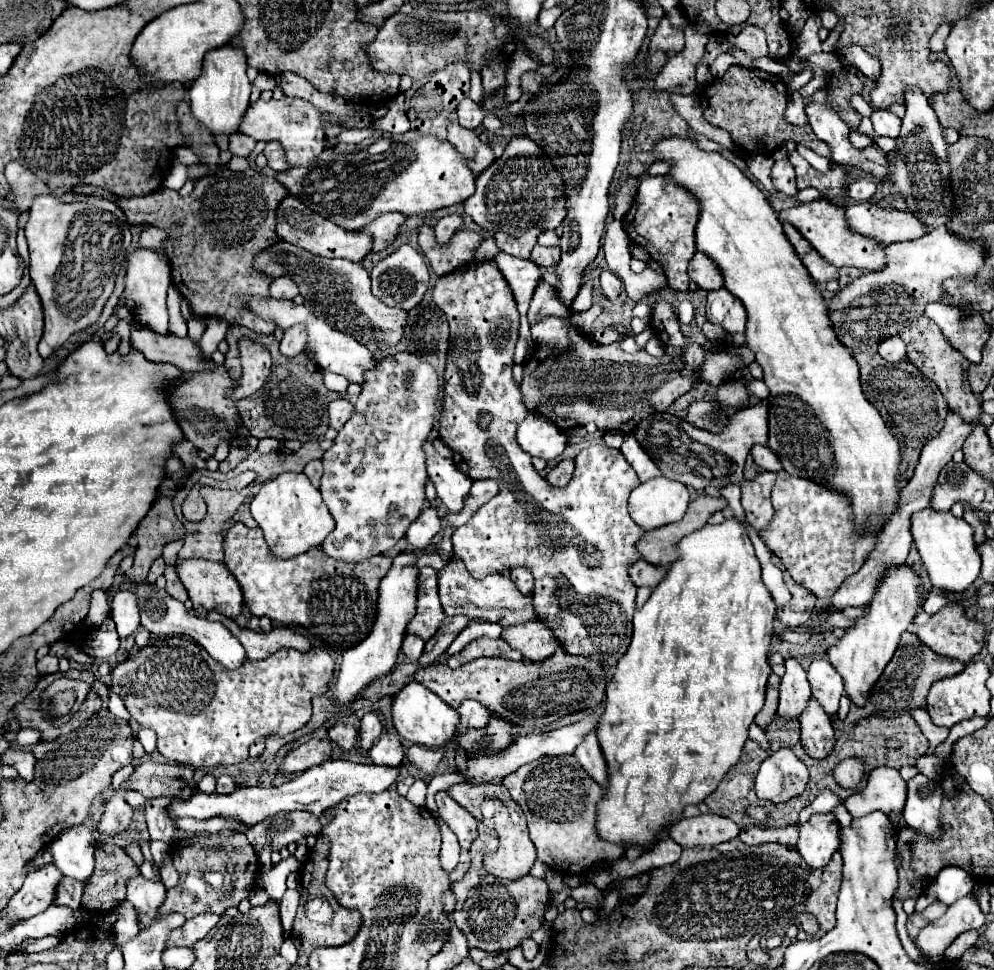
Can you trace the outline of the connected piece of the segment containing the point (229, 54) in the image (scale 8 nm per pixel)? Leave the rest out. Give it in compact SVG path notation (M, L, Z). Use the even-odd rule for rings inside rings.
M224 45L220 49L212 49L204 57L202 75L190 87L190 107L198 123L202 123L212 133L234 133L248 109L250 99L250 79L246 75L248 63L242 49L232 45Z

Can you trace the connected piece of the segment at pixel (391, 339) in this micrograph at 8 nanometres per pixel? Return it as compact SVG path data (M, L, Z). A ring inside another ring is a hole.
M278 241L270 249L264 249L256 255L254 267L258 271L268 273L270 277L290 277L300 285L300 295L314 303L312 313L328 321L328 325L338 331L354 337L362 345L366 345L372 353L386 351L394 347L404 337L404 327L408 323L408 313L398 307L388 307L370 291L368 271L360 263L344 261L344 259L324 259L316 257L296 245L286 241Z

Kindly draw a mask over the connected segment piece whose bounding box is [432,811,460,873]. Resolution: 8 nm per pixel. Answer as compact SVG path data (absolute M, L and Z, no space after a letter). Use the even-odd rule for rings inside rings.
M432 811L432 815L438 821L440 833L442 833L442 849L440 849L440 865L446 873L452 873L452 869L458 865L458 857L460 857L460 845L456 835L450 831L450 827L436 815L436 811Z

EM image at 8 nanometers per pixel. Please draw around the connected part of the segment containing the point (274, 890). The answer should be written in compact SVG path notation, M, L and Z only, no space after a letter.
M294 857L282 859L278 865L274 865L268 873L264 873L260 877L260 887L268 893L270 899L280 901L282 895L286 893L286 877L296 871L300 867L300 861L296 861Z

